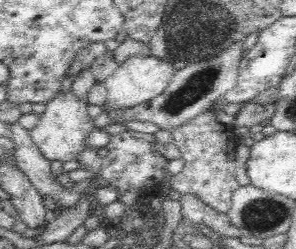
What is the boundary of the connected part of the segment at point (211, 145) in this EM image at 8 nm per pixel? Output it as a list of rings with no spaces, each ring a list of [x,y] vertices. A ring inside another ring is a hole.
[[[207,110],[171,131],[173,142],[185,159],[183,172],[170,178],[171,189],[179,192],[181,196],[193,195],[217,212],[226,213],[229,210],[232,194],[238,187],[235,180],[234,159],[236,146],[240,140],[233,133],[233,126],[220,123],[215,117],[215,111]]]

